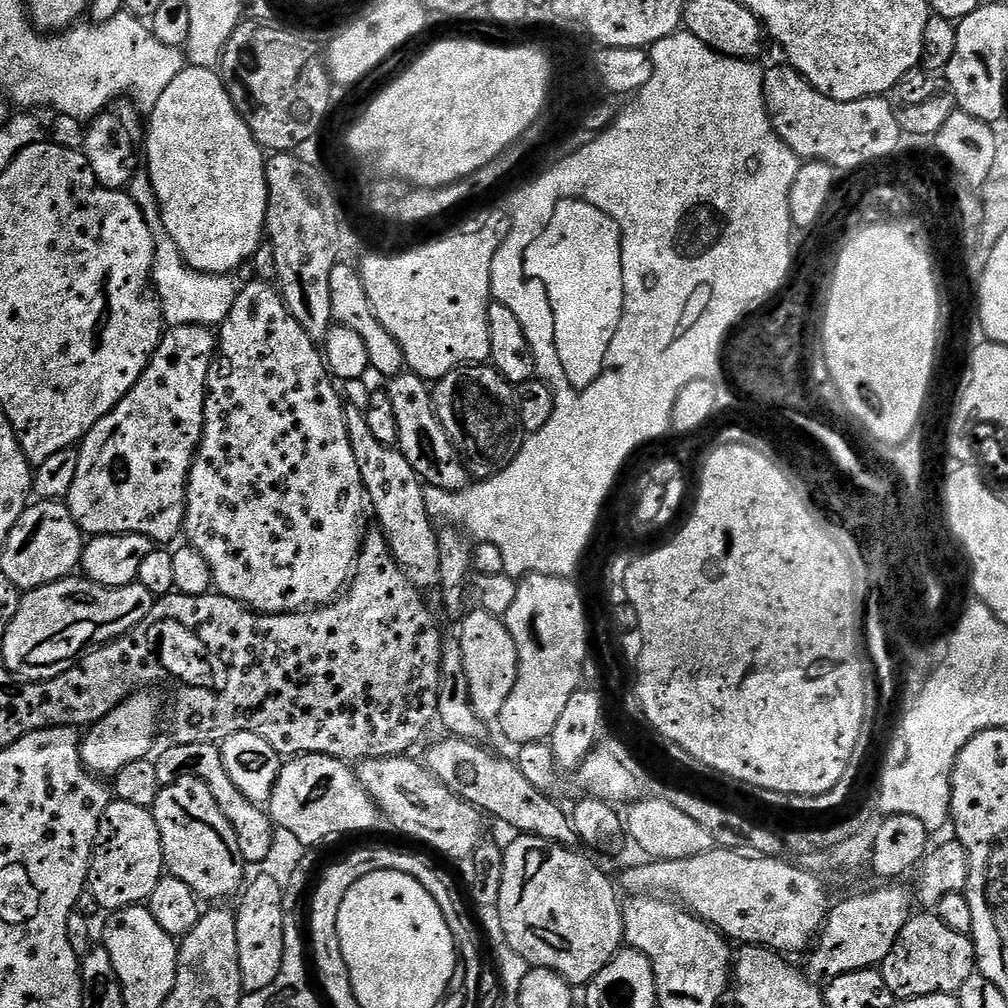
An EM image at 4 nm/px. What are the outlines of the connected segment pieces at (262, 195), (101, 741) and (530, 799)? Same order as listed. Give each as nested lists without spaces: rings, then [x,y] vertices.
[[[188,66],[181,70],[178,78],[162,90],[162,98],[158,98],[149,120],[152,121],[146,124],[146,175],[152,181],[152,189],[160,204],[166,234],[174,238],[174,246],[178,246],[190,267],[215,276],[235,273],[235,268],[251,261],[260,244],[266,240],[268,187],[264,173],[265,149],[252,137],[240,111],[232,104],[230,94],[220,81],[219,71],[210,68]]]
[[[137,690],[124,703],[119,704],[106,718],[91,725],[83,733],[80,741],[80,760],[89,772],[100,778],[111,778],[130,762],[138,762],[149,755],[152,743],[156,740],[156,727],[161,727],[162,700],[148,690]]]
[[[449,735],[443,739],[429,746],[426,767],[455,796],[461,796],[466,803],[480,809],[481,813],[488,815],[489,812],[494,819],[509,824],[513,833],[537,836],[570,849],[575,849],[581,843],[566,812],[548,797],[547,791],[530,786],[515,762],[511,759],[499,760],[475,740]]]

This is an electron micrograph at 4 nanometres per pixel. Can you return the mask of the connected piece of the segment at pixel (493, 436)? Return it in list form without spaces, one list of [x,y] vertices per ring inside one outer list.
[[[465,366],[454,369],[435,381],[432,402],[453,449],[465,456],[469,477],[477,481],[489,480],[508,468],[520,453],[522,429],[520,415],[516,412],[516,393],[513,385],[495,368]]]

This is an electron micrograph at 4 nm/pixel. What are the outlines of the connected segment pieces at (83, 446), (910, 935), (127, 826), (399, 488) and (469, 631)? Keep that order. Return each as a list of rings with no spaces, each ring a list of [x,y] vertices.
[[[195,324],[194,326],[178,326],[168,328],[161,336],[158,346],[154,350],[152,357],[148,359],[146,370],[138,378],[138,382],[126,393],[110,410],[110,414],[103,416],[84,437],[79,445],[78,451],[78,474],[74,474],[74,486],[70,486],[66,503],[74,522],[80,527],[81,532],[89,537],[109,536],[110,534],[142,534],[152,540],[153,545],[168,546],[175,536],[181,535],[184,527],[184,511],[186,510],[186,498],[188,497],[188,475],[192,469],[192,458],[197,448],[200,447],[200,435],[204,429],[204,395],[208,393],[208,371],[212,365],[212,358],[216,354],[218,347],[217,337],[212,328],[203,328]]]
[[[916,914],[909,918],[882,965],[886,986],[900,1002],[926,994],[959,993],[966,978],[977,975],[977,972],[976,948],[971,935],[963,936],[958,930],[950,930],[950,926],[934,914]]]
[[[113,799],[100,819],[96,844],[92,848],[92,860],[88,864],[86,888],[97,900],[98,908],[108,908],[109,913],[114,913],[121,908],[143,905],[150,894],[154,894],[154,886],[158,886],[165,872],[162,842],[151,811]]]
[[[345,407],[344,418],[350,446],[362,474],[370,512],[376,515],[376,520],[380,523],[377,524],[379,531],[384,534],[397,569],[415,587],[421,590],[432,587],[435,589],[440,583],[440,544],[438,530],[432,526],[433,517],[426,510],[425,485],[420,475],[416,473],[414,466],[410,466],[410,462],[406,462],[399,447],[383,444],[378,442],[378,438],[374,438],[361,409]]]
[[[473,610],[465,618],[460,632],[458,631],[458,639],[462,646],[462,658],[466,662],[466,678],[470,682],[472,708],[485,722],[495,721],[502,706],[506,706],[506,698],[510,698],[514,690],[518,674],[520,655],[514,646],[514,638],[501,617]]]

